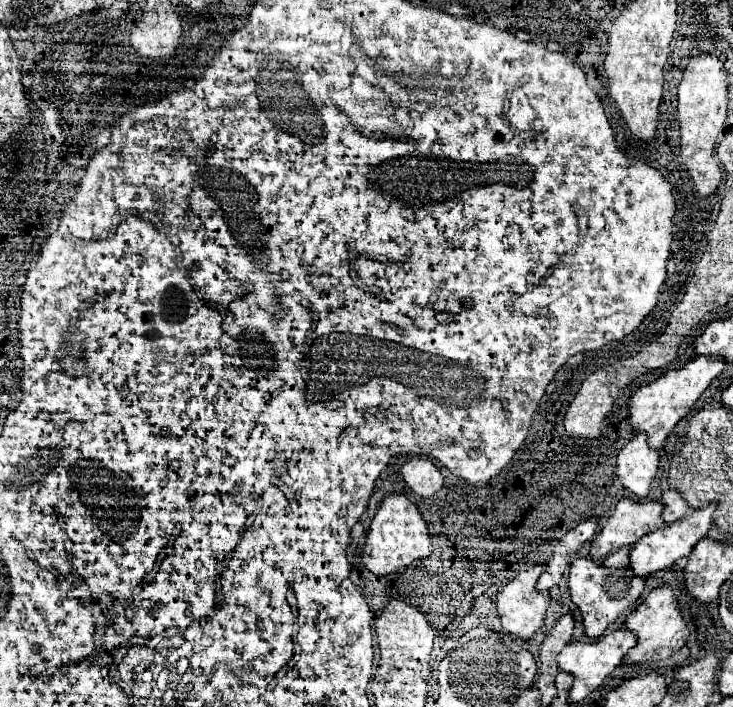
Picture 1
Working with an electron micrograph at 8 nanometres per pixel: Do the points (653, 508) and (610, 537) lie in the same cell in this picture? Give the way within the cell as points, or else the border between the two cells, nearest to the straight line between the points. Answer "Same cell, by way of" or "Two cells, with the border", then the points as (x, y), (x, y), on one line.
Same cell, by way of (633, 527)

